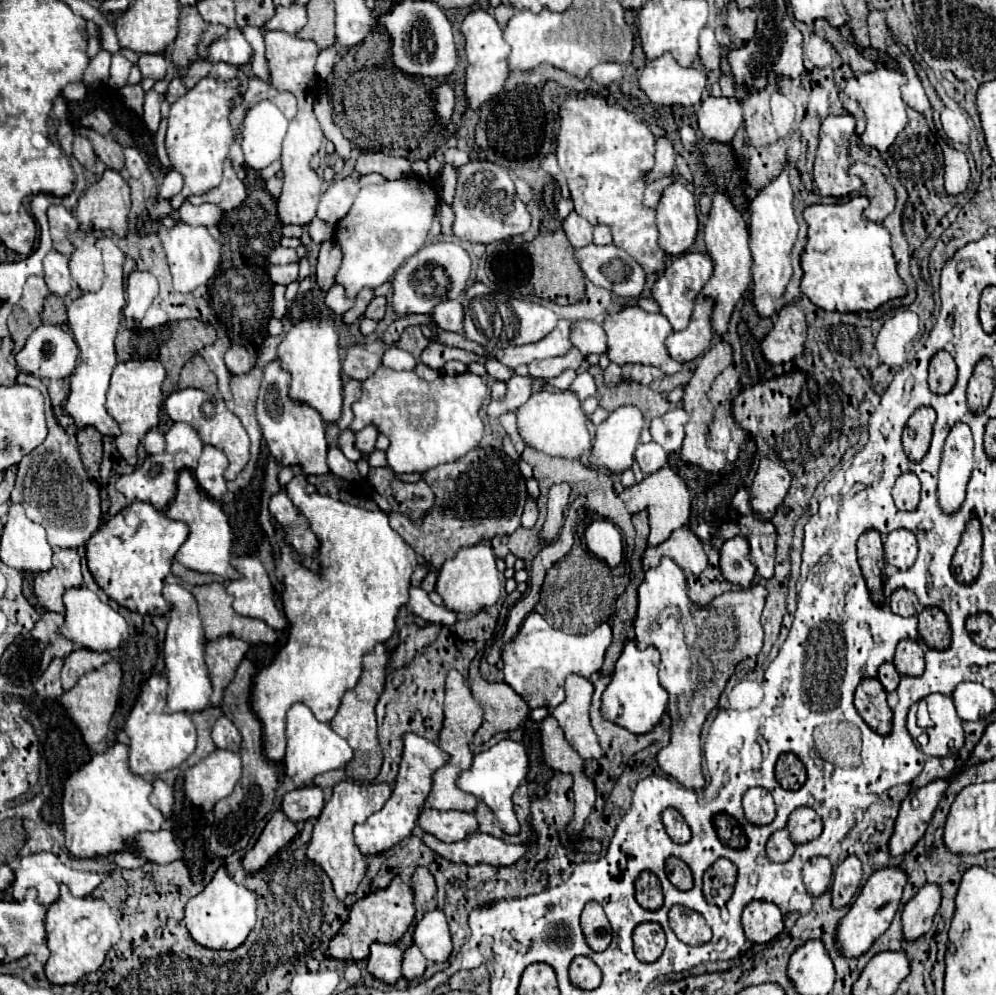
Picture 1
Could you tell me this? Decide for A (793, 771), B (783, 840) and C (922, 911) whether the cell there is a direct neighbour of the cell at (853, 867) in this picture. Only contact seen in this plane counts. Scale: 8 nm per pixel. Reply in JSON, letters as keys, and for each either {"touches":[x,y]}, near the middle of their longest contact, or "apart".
{"A":"apart","B":"apart","C":"apart"}

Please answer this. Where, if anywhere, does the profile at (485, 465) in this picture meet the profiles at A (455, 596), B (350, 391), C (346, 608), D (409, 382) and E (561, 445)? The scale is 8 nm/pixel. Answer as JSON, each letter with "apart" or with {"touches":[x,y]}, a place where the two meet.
{"A":{"touches":[456,554]},"B":"apart","C":{"touches":[400,535]},"D":{"touches":[450,462]},"E":"apart"}

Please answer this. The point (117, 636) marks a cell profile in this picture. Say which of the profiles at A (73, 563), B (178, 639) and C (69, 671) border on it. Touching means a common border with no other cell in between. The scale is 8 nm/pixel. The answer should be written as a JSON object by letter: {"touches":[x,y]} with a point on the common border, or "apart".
{"A":{"touches":[64,593]},"B":"apart","C":{"touches":[95,650]}}

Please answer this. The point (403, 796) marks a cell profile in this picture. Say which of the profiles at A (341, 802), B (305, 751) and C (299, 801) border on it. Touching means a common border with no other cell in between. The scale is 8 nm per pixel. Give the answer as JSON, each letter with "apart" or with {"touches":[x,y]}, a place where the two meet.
{"A":{"touches":[364,821]},"B":"apart","C":"apart"}

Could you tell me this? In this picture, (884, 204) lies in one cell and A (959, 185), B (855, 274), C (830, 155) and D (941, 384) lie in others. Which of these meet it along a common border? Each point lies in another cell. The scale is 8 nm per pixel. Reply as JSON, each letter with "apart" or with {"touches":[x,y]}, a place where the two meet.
{"A":"apart","B":{"touches":[865,208]},"C":{"touches":[856,176]},"D":"apart"}

